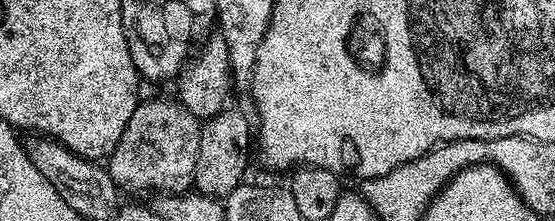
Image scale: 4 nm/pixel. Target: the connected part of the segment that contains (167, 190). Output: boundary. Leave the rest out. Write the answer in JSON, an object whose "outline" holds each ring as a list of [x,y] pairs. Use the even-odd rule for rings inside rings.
{"outline":[[[144,99],[133,110],[121,142],[111,151],[108,174],[116,189],[150,194],[182,194],[192,187],[197,166],[201,121],[178,99]]]}

